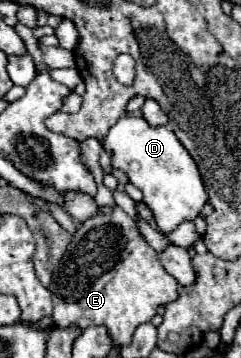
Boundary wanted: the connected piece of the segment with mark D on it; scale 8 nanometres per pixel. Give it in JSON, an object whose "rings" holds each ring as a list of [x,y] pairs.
{"rings":[[[122,116],[110,128],[104,148],[110,148],[112,166],[120,168],[130,184],[142,190],[144,204],[152,210],[154,220],[164,234],[170,234],[180,222],[196,218],[206,204],[208,194],[198,166],[168,126],[152,126],[142,116]]]}

